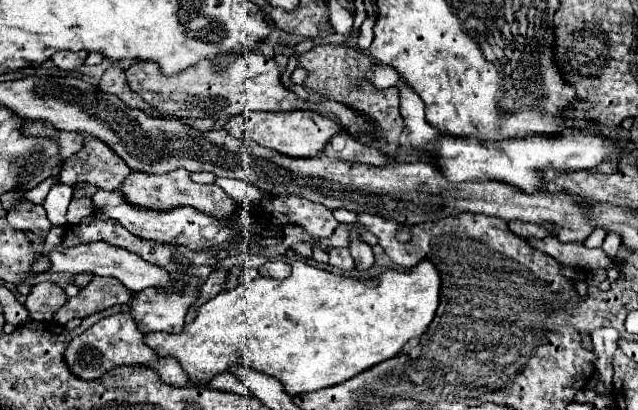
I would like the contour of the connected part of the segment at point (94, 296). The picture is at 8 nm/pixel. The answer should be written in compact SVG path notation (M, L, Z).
M93 278L87 288L81 288L75 298L69 298L55 314L55 322L67 324L73 318L85 318L115 304L129 304L131 290L115 278Z

